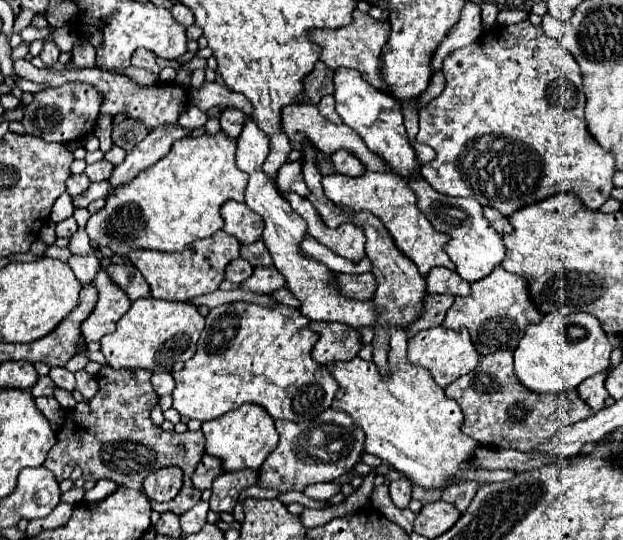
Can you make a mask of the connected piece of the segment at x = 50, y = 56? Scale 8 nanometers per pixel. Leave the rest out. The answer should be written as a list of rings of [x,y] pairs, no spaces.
[[[46,40],[46,42],[44,42],[44,50],[42,50],[42,54],[40,54],[42,62],[44,62],[46,66],[52,66],[52,64],[58,62],[58,56],[60,56],[58,46],[56,46],[52,40]]]

